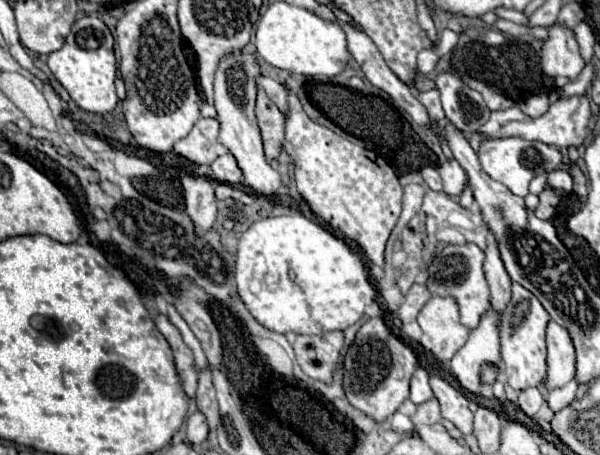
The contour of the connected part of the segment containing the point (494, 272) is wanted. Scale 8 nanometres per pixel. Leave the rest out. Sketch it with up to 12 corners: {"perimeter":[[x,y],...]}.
{"perimeter":[[495,242],[485,250],[491,310],[503,316],[511,300],[511,280]]}

